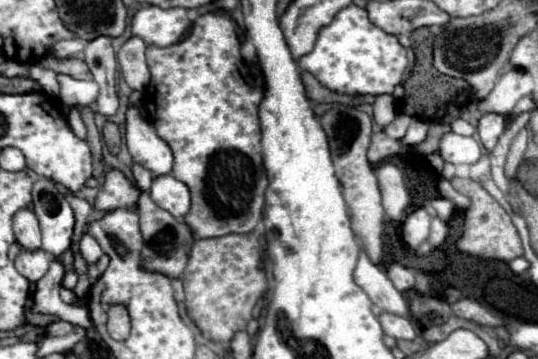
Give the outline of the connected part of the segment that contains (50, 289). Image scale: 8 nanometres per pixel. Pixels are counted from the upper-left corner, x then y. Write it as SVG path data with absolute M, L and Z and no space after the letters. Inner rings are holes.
M58 259L51 261L46 275L36 283L36 291L32 297L32 301L34 301L32 311L56 315L62 321L83 328L90 328L92 320L88 309L85 307L67 307L67 304L60 299L60 286L65 274L64 265Z

